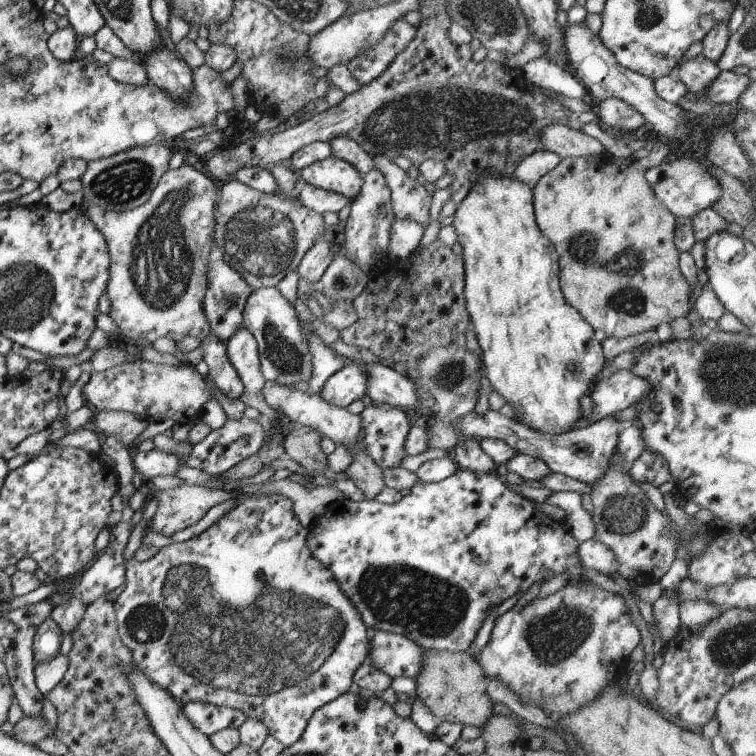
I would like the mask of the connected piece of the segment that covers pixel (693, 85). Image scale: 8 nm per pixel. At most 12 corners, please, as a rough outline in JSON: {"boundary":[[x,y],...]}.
{"boundary":[[701,54],[679,60],[676,76],[703,94],[719,69]]}

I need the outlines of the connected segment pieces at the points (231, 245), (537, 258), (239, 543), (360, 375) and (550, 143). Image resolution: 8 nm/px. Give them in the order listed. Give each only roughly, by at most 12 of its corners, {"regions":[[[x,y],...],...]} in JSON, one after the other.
{"regions":[[[236,179],[215,202],[215,250],[253,289],[296,272],[323,217]],[[479,176],[453,212],[491,391],[567,432],[601,376],[532,189]],[[291,500],[125,561],[136,669],[284,747],[371,632]],[[353,362],[331,374],[319,396],[346,408],[365,394],[365,366]],[[567,124],[539,132],[543,151],[562,159],[604,155],[597,139]]]}

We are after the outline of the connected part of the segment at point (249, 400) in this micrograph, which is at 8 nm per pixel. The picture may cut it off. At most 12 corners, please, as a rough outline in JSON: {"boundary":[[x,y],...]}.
{"boundary":[[245,327],[226,344],[233,370],[241,379],[244,406],[278,420],[261,390],[259,354]]}

